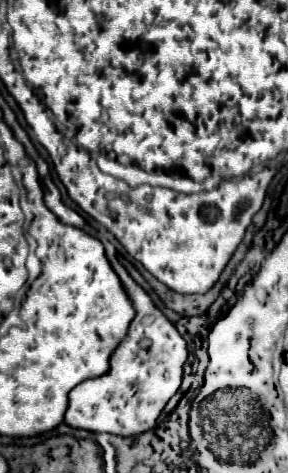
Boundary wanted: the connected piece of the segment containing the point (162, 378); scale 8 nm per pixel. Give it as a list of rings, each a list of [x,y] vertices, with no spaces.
[[[105,240],[109,260],[123,280],[123,286],[137,310],[137,318],[131,322],[129,336],[111,356],[111,370],[99,378],[81,382],[69,394],[69,408],[65,412],[65,424],[77,430],[107,432],[115,436],[139,436],[155,426],[155,420],[163,412],[169,398],[179,390],[183,380],[183,364],[187,362],[187,342],[181,338],[169,318],[153,304],[149,294],[129,276],[129,272],[117,260],[117,250]]]

